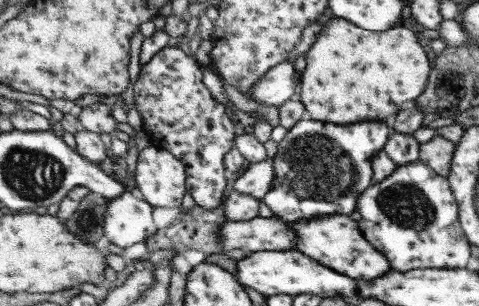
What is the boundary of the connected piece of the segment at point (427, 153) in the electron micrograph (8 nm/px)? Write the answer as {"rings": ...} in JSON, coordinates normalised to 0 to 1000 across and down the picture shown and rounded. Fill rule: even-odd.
{"rings":[[[908,444],[881,471],[875,526],[894,536],[910,556],[910,565],[935,582],[952,487],[956,487],[952,467],[927,448]]]}

